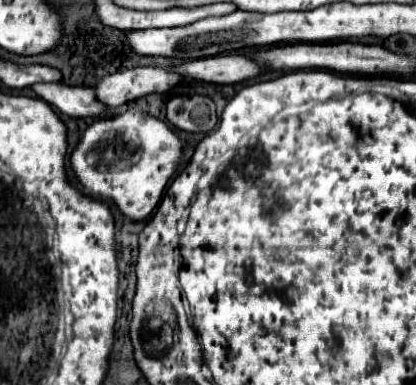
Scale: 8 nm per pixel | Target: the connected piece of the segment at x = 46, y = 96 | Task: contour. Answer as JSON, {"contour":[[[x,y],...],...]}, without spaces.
{"contour":[[[39,83],[33,85],[37,97],[59,109],[69,117],[101,117],[107,107],[97,101],[91,87],[69,87],[63,83]]]}

